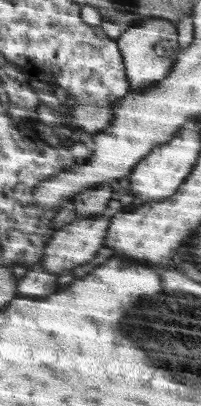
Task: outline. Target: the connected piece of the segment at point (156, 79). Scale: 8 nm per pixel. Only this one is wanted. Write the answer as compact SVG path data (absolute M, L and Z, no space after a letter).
M150 19L144 23L135 23L118 38L123 62L126 64L127 77L130 79L130 92L139 93L163 81L177 60L180 60L180 32L162 19Z

